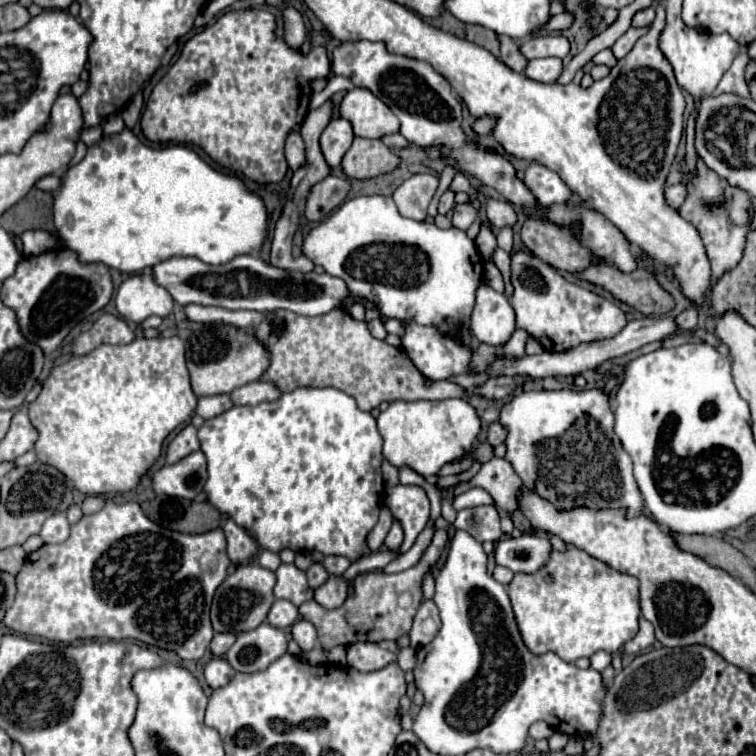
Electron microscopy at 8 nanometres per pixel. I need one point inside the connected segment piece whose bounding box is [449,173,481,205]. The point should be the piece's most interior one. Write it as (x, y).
(460, 183)

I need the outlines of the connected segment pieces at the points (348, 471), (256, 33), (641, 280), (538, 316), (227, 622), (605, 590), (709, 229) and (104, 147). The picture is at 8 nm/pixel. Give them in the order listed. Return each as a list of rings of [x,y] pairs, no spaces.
[[[301,387],[283,393],[273,403],[231,407],[203,423],[199,441],[209,471],[205,483],[207,501],[255,535],[261,549],[275,553],[281,549],[307,549],[323,555],[341,555],[351,563],[371,553],[367,535],[379,519],[384,499],[384,481],[381,481],[383,441],[373,415],[361,411],[351,395],[331,387]]]
[[[239,9],[239,11],[227,11],[223,13],[215,23],[207,25],[203,31],[195,33],[181,49],[181,55],[179,59],[175,61],[175,65],[171,65],[171,69],[165,73],[165,77],[153,87],[149,99],[147,99],[147,105],[145,105],[145,111],[141,115],[141,129],[143,129],[143,135],[149,139],[149,141],[157,141],[157,143],[165,143],[165,141],[173,141],[173,143],[191,143],[191,145],[197,145],[201,147],[215,163],[235,171],[235,173],[241,173],[245,175],[247,179],[255,181],[255,183],[279,183],[285,173],[287,173],[287,161],[285,161],[285,139],[289,133],[293,131],[299,131],[301,129],[301,123],[309,111],[309,99],[311,99],[311,81],[313,79],[319,79],[319,77],[327,77],[329,75],[329,57],[325,53],[325,47],[313,47],[313,51],[309,53],[303,53],[301,49],[293,49],[285,43],[285,39],[277,37],[277,21],[275,21],[275,15],[265,11],[265,9]]]
[[[591,263],[587,269],[579,271],[577,275],[585,281],[603,287],[615,299],[631,305],[643,315],[663,315],[671,311],[675,305],[673,297],[665,289],[661,289],[655,277],[645,269],[623,273],[603,263]]]
[[[527,251],[511,257],[511,271],[515,289],[511,305],[517,315],[517,329],[535,337],[545,351],[567,351],[581,343],[609,339],[627,325],[625,313],[615,303],[587,291],[585,287],[569,283],[551,265]]]
[[[249,563],[249,565],[239,565],[233,575],[229,575],[215,591],[213,605],[211,605],[211,623],[217,633],[223,631],[251,631],[257,625],[261,625],[267,619],[267,613],[275,601],[273,587],[277,583],[277,577],[273,571],[261,567],[259,563]]]
[[[567,545],[565,553],[551,553],[551,559],[543,569],[531,575],[515,575],[513,581],[507,587],[509,599],[513,605],[515,621],[521,633],[521,639],[525,647],[535,653],[557,653],[563,661],[573,663],[579,657],[591,657],[595,651],[603,649],[607,653],[615,653],[623,647],[623,643],[639,631],[639,581],[631,575],[623,575],[615,569],[609,567],[607,575],[607,565],[601,563],[599,559],[587,555],[585,551]]]
[[[697,161],[697,173],[689,173],[685,179],[687,183],[687,199],[681,205],[679,213],[683,219],[693,223],[705,243],[707,257],[711,261],[713,281],[727,271],[727,267],[735,267],[739,263],[739,255],[743,253],[745,235],[749,231],[749,209],[751,209],[751,197],[745,191],[739,191],[737,187],[731,187],[729,183],[723,183],[713,171],[707,171],[701,161]]]
[[[123,129],[121,133],[103,137],[99,143],[89,147],[83,161],[79,161],[77,165],[73,165],[65,171],[59,189],[53,193],[53,223],[55,223],[55,229],[59,231],[65,247],[71,249],[73,253],[77,253],[81,263],[103,263],[103,265],[113,267],[117,271],[137,273],[145,267],[153,267],[153,265],[157,265],[161,261],[167,261],[171,257],[197,257],[197,259],[201,259],[209,265],[219,265],[219,263],[227,263],[227,259],[233,259],[235,255],[259,251],[261,243],[263,243],[263,237],[265,237],[267,213],[265,213],[261,197],[249,193],[245,189],[245,185],[241,183],[241,179],[237,179],[235,175],[223,175],[223,173],[215,171],[189,146],[170,144],[161,148],[147,147],[129,129]]]

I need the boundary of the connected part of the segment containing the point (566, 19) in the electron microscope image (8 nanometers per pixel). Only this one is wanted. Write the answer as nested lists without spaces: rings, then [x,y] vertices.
[[[565,11],[563,15],[555,15],[551,19],[551,23],[547,23],[547,27],[543,27],[543,33],[547,33],[547,31],[565,31],[573,25],[573,21],[575,21],[575,15]]]

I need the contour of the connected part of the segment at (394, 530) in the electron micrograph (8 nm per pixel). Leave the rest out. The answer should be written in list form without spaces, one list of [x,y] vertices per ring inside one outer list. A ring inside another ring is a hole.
[[[393,521],[391,529],[389,529],[389,535],[387,535],[387,539],[385,539],[385,545],[387,545],[389,549],[399,549],[401,543],[403,543],[403,529],[401,529],[399,521]]]

